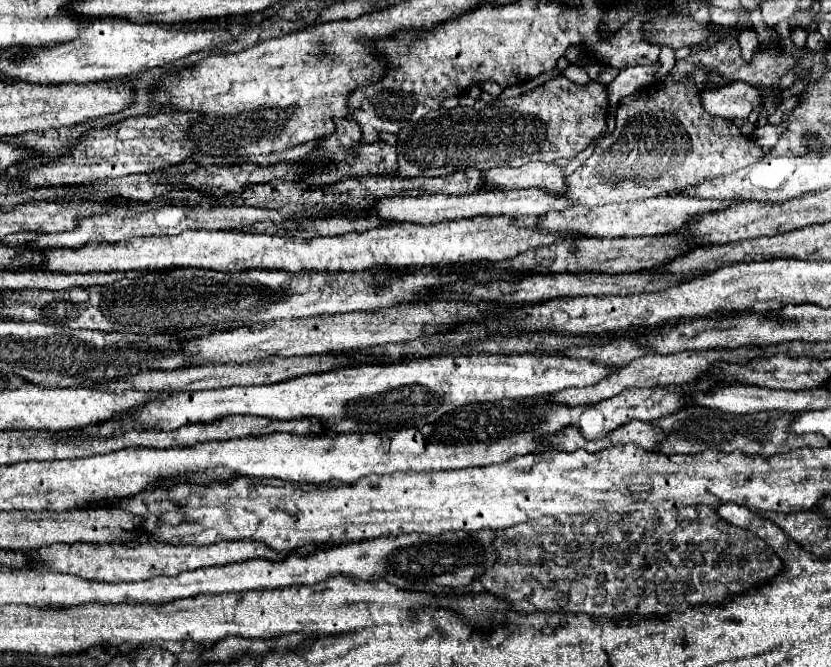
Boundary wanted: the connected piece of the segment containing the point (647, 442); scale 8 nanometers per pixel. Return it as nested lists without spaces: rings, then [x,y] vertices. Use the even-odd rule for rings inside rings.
[[[629,421],[627,425],[613,431],[613,439],[615,439],[615,443],[635,443],[637,447],[643,447],[643,449],[655,449],[657,439],[661,439],[661,435],[657,435],[657,431],[653,431],[651,423]],[[619,433],[621,433],[621,441],[619,441]]]

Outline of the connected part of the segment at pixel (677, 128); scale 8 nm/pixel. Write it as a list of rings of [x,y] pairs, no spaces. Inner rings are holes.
[[[697,69],[683,81],[667,75],[665,83],[647,85],[635,91],[635,95],[625,97],[617,109],[615,131],[599,141],[583,169],[567,177],[565,197],[585,201],[581,203],[585,207],[597,207],[677,193],[679,189],[697,185],[701,181],[699,167],[673,167],[673,159],[669,157],[681,161],[687,155],[699,155],[703,151],[721,153],[741,139],[739,129],[731,121],[703,111],[699,93],[705,87],[707,73]]]

